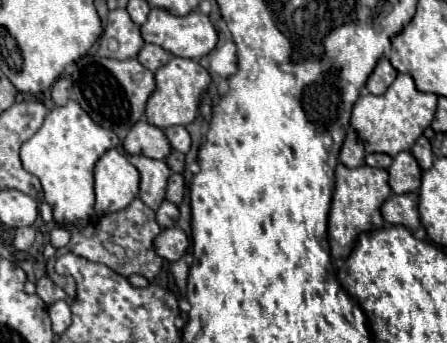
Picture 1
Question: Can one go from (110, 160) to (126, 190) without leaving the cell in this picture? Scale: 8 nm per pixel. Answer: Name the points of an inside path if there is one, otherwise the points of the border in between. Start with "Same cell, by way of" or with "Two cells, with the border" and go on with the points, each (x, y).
Same cell, by way of (121, 173)

